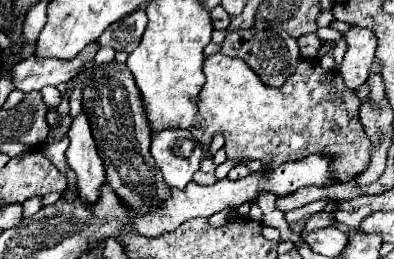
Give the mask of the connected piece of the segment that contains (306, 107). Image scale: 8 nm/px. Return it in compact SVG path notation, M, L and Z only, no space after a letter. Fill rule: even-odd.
M218 52L206 58L204 74L206 84L198 96L198 116L190 128L194 138L198 138L202 144L210 142L214 132L222 132L228 158L258 158L264 164L264 170L278 168L284 162L302 160L308 154L322 154L330 160L334 178L340 182L354 182L354 178L370 166L370 154L376 144L366 136L366 130L360 122L360 98L356 94L358 88L348 88L338 72L324 72L316 60L300 58L296 72L284 82L284 86L272 88L258 80L244 60L228 58ZM200 122L206 126L206 130L200 128Z

